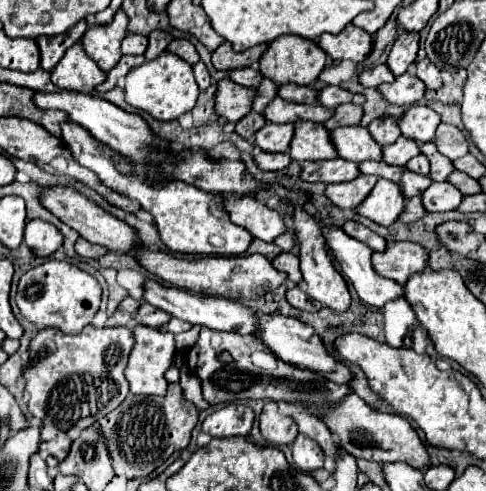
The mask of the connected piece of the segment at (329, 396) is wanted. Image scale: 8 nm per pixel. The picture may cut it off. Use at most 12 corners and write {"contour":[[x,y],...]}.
{"contour":[[200,330],[188,366],[210,404],[334,404],[350,390],[276,358],[260,338]]}

